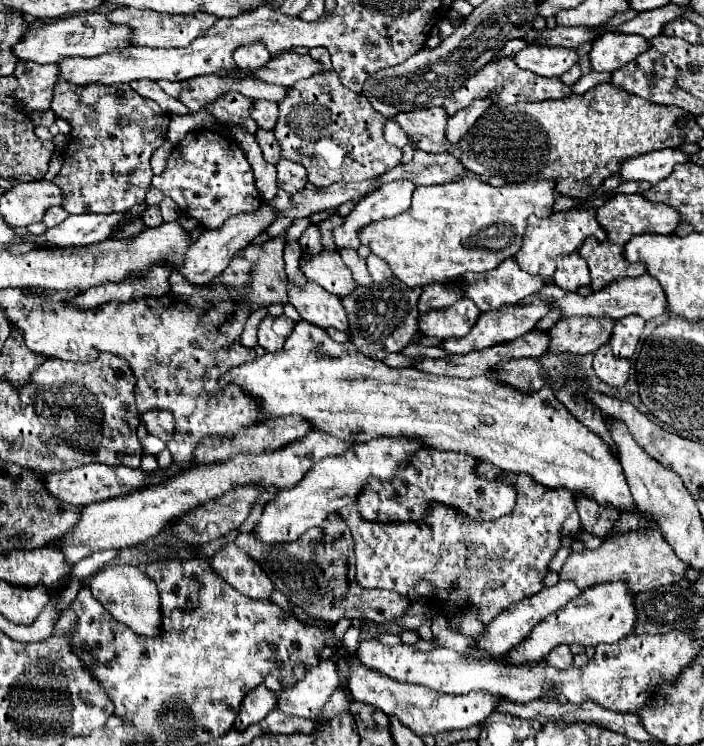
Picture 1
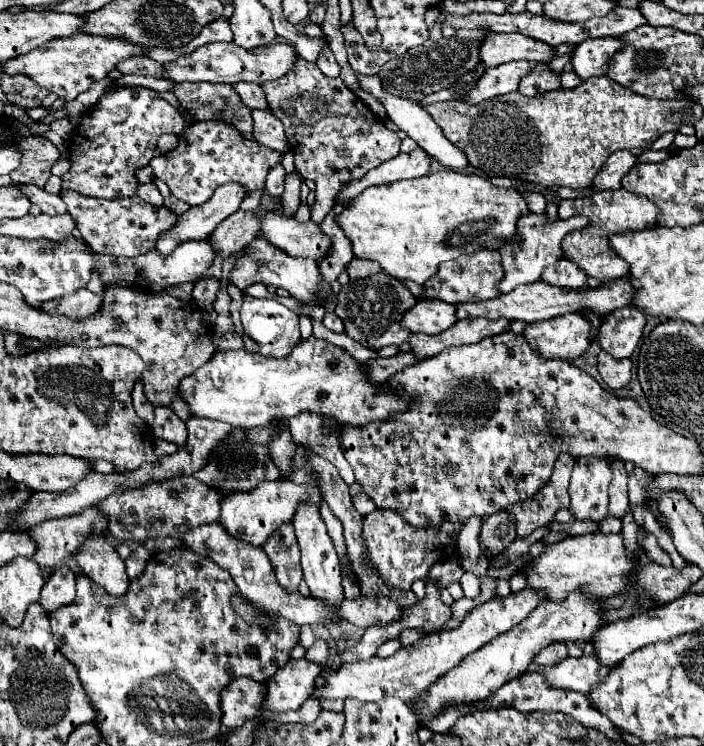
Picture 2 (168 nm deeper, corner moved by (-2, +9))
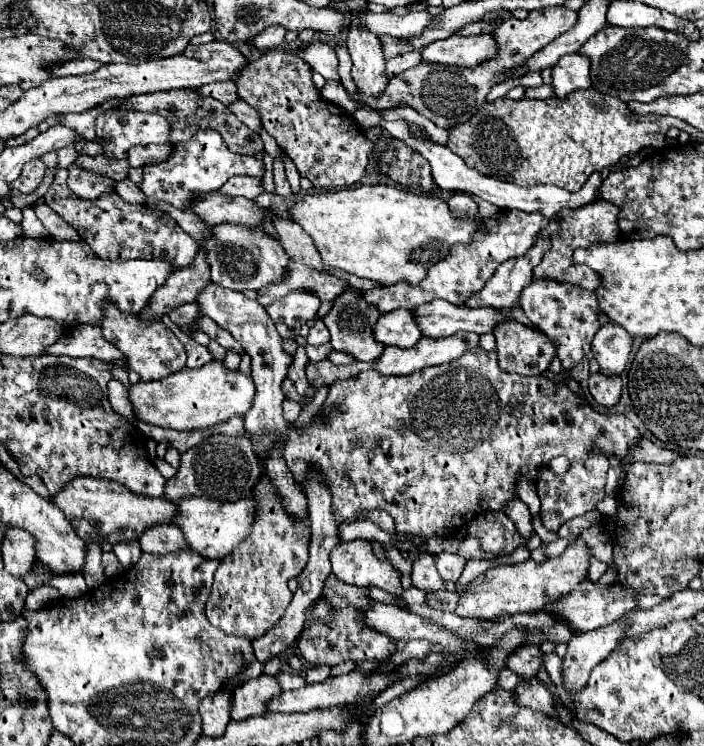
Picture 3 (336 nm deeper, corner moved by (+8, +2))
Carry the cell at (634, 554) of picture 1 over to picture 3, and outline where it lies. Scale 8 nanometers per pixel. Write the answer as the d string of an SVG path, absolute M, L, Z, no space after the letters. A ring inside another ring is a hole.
M584 540L572 542L558 558L546 562L526 560L520 564L496 566L478 576L472 586L462 594L456 614L462 618L498 618L514 614L538 614L546 604L558 602L562 596L570 594L580 582L588 580L592 550Z

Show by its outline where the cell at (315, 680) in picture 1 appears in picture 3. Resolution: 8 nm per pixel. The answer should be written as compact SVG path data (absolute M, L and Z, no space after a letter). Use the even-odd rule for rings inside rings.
M258 676L234 688L236 702L232 704L232 720L244 720L268 712L268 704L282 692L276 676Z

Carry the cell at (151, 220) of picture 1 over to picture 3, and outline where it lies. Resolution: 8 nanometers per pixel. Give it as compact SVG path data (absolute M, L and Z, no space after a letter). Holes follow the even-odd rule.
M132 180L116 182L116 194L118 194L124 202L130 202L130 204L146 204L144 192L142 192Z

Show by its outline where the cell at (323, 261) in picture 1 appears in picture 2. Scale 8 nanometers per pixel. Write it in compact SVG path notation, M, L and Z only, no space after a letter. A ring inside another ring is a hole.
M282 207L260 215L260 233L292 257L320 259L330 249L330 239L316 223L298 223L296 217L286 217Z

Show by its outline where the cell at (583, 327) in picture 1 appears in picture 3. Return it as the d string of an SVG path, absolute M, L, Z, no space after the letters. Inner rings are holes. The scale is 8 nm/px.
M506 320L494 330L496 352L502 370L522 376L544 374L556 358L556 344L542 330Z

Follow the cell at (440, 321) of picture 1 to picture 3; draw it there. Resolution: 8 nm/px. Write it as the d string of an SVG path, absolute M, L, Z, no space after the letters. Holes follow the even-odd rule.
M400 308L380 316L380 322L376 322L376 338L386 346L412 348L422 338L422 332L416 324L414 312Z

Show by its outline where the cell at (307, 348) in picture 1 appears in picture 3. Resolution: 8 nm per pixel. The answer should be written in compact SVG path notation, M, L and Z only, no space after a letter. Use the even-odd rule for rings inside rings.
M212 360L200 368L184 368L154 382L138 382L130 388L130 402L140 420L174 430L208 430L230 420L230 416L246 416L252 408L256 386L248 374L230 370L224 362Z

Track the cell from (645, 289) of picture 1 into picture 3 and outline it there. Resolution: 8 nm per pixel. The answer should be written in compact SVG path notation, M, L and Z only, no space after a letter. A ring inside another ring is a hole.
M444 300L428 302L428 306L420 306L414 310L416 322L420 322L420 330L424 336L442 338L456 334L460 330L486 334L494 332L494 328L510 318L510 312L500 312L496 308L470 308L456 306Z

